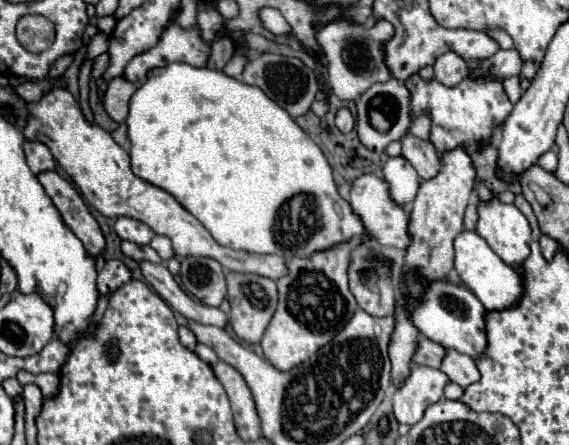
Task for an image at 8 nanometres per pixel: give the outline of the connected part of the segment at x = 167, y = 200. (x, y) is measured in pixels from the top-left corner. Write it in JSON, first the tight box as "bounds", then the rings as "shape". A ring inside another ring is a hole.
{"bounds":[23,88,287,280],"shape":[[[51,88],[43,94],[39,102],[29,102],[31,120],[27,120],[23,134],[27,140],[39,140],[49,146],[53,158],[79,186],[83,198],[95,206],[103,216],[129,216],[147,224],[155,234],[163,234],[171,240],[175,254],[179,256],[207,256],[215,258],[227,270],[253,272],[277,280],[287,274],[285,260],[281,256],[255,256],[247,252],[237,252],[233,248],[219,246],[213,236],[203,228],[203,224],[189,214],[171,194],[165,190],[137,178],[129,168],[129,154],[113,140],[113,136],[97,124],[89,124],[75,96],[65,88]]]}

